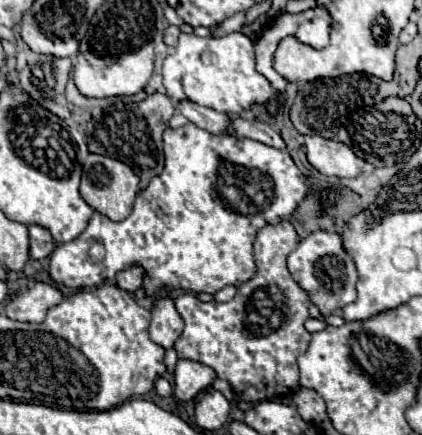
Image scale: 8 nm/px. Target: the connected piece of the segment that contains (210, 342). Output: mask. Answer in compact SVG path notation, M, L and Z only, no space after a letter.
M291 222L265 226L253 244L257 276L241 284L233 300L201 302L195 294L181 294L175 300L185 320L185 330L175 342L177 356L211 366L245 402L273 400L299 388L297 358L307 350L311 340L311 334L303 326L309 318L311 300L287 270L287 256L295 246L297 232Z

